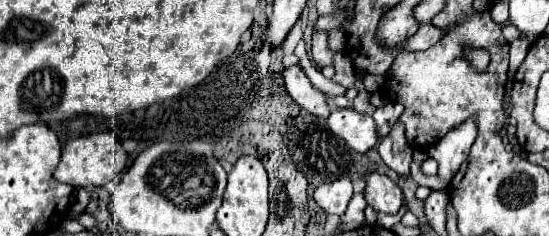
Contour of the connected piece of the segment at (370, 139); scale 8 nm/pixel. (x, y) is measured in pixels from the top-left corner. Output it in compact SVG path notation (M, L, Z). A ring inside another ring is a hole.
M336 109L328 117L328 127L334 135L342 137L358 153L366 153L380 143L378 127L370 113L358 113L354 109Z

